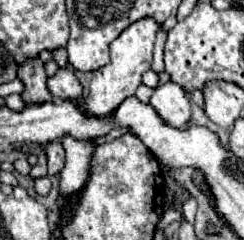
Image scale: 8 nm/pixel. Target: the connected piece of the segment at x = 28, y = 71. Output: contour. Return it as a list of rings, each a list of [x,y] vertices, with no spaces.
[[[41,59],[25,61],[17,71],[17,79],[25,85],[25,91],[21,93],[25,105],[41,105],[53,101],[53,95],[47,89],[47,73]]]

